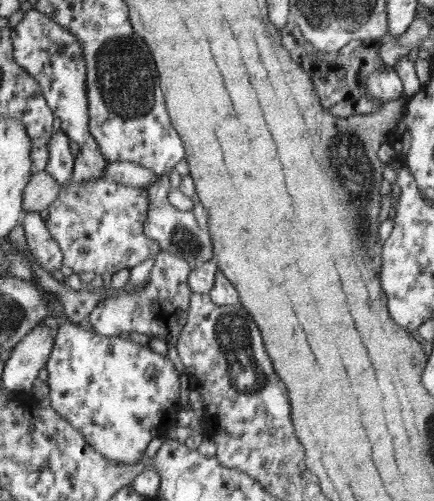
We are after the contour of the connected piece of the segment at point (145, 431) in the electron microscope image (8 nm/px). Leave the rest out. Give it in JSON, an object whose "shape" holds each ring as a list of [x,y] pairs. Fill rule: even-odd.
{"shape":[[[67,320],[58,328],[45,367],[49,372],[50,408],[80,431],[87,442],[107,460],[119,466],[133,466],[145,459],[144,452],[150,442],[177,425],[178,413],[183,409],[184,373],[176,369],[176,362],[172,362],[168,354],[150,349],[148,344],[140,345],[140,342],[131,341],[128,335],[107,337],[80,327],[78,322]]]}

